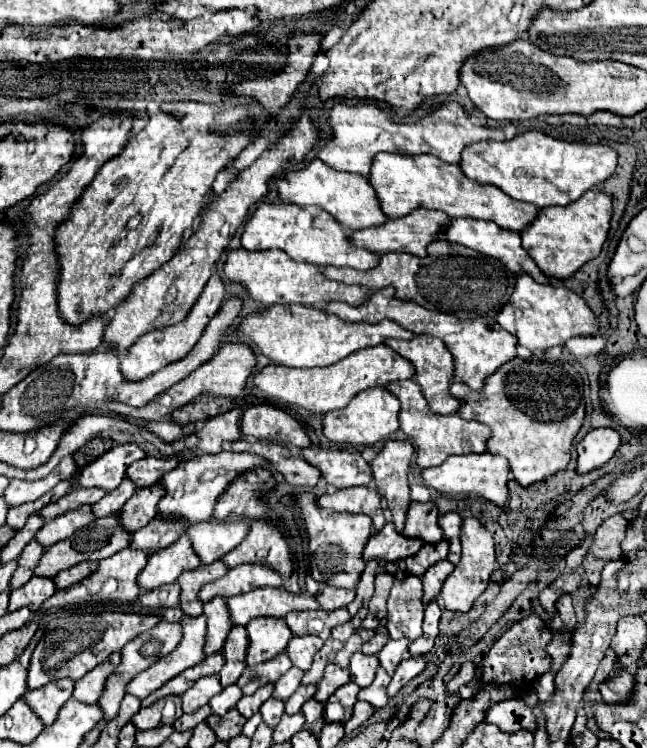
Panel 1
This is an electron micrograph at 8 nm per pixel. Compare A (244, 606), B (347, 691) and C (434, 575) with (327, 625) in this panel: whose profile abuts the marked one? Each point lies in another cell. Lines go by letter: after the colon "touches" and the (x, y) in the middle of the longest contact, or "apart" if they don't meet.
A: touches (301, 611)
B: apart
C: apart

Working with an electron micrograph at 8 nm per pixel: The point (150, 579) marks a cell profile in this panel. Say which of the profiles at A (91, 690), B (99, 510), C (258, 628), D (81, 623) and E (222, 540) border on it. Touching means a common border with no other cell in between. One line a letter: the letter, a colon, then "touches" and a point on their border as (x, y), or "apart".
A: apart
B: apart
C: apart
D: apart
E: touches (192, 548)

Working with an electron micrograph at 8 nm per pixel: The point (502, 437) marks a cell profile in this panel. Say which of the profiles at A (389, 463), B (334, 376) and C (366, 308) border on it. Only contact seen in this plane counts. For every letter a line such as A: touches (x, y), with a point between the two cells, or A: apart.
A: apart
B: apart
C: touches (484, 380)

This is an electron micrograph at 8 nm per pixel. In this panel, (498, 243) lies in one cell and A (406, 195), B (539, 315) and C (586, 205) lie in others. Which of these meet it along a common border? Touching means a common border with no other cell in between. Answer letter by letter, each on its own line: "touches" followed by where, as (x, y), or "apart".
A: touches (487, 220)
B: touches (537, 281)
C: touches (534, 260)

